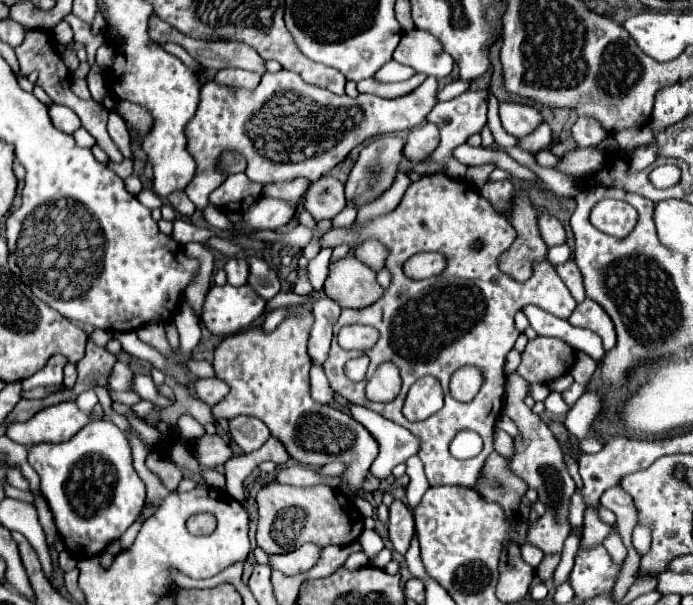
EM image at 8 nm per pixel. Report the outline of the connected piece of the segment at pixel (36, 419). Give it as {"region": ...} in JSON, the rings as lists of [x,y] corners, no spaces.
{"region":[[[63,401],[35,413],[27,423],[9,425],[7,437],[21,445],[35,445],[41,441],[67,441],[81,427],[92,422],[91,414],[79,411],[75,401]]]}

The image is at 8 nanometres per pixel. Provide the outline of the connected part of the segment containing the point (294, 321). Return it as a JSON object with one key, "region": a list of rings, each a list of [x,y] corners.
{"region":[[[289,305],[287,309],[289,315],[275,331],[263,333],[259,327],[253,327],[225,337],[215,349],[215,377],[227,383],[229,393],[211,407],[213,419],[229,421],[239,415],[259,417],[269,427],[271,435],[281,439],[289,455],[299,463],[311,467],[321,467],[331,461],[345,463],[347,469],[341,479],[349,487],[349,499],[355,499],[361,493],[369,465],[377,457],[379,447],[373,435],[349,413],[311,399],[311,359],[307,355],[307,345],[315,317],[303,305]]]}

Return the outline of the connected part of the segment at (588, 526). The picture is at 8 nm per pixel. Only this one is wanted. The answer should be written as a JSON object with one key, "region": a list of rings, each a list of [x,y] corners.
{"region":[[[589,511],[585,515],[585,531],[583,531],[583,547],[595,547],[595,543],[603,543],[611,533],[613,533],[613,527],[605,525],[603,521],[599,521],[597,517],[597,511]]]}

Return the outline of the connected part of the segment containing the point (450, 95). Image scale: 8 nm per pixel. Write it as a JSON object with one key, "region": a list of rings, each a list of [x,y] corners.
{"region":[[[456,79],[454,82],[444,87],[441,91],[438,91],[438,102],[451,100],[461,93],[464,93],[469,89],[470,84],[471,81],[461,81],[461,79]]]}

